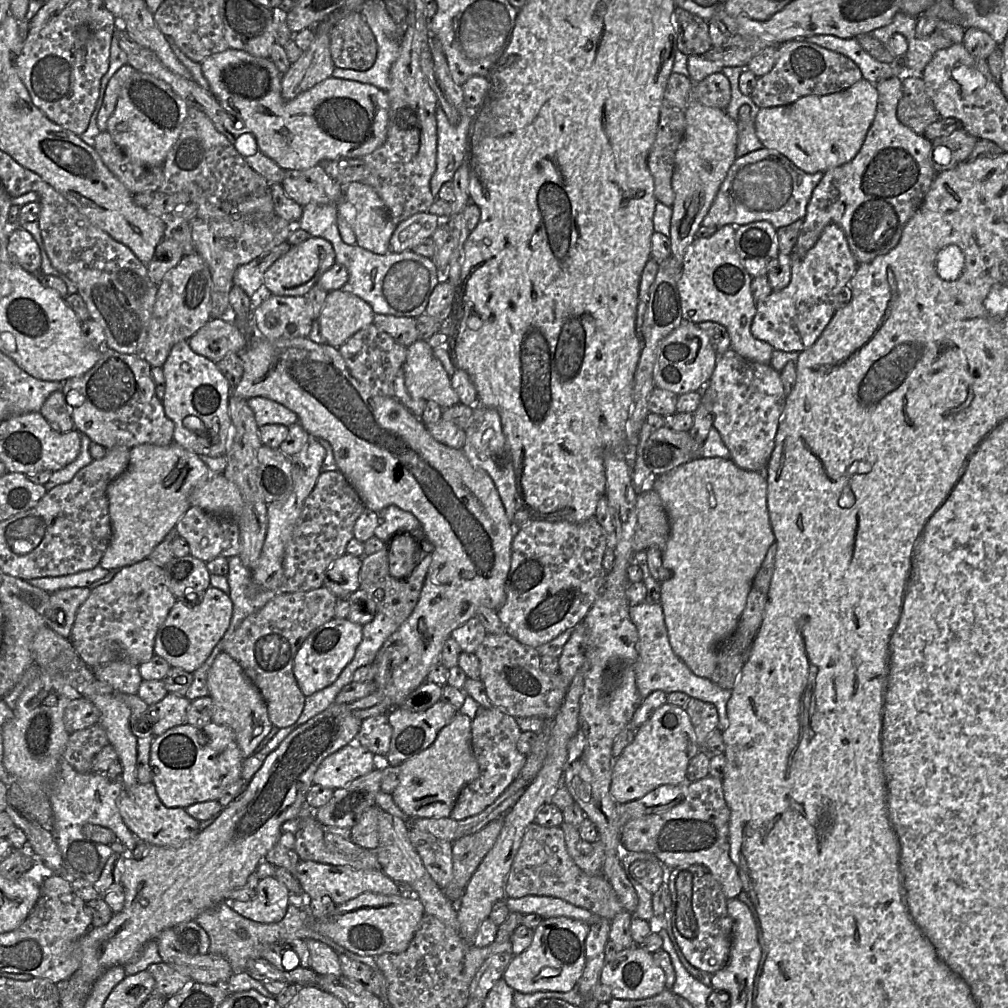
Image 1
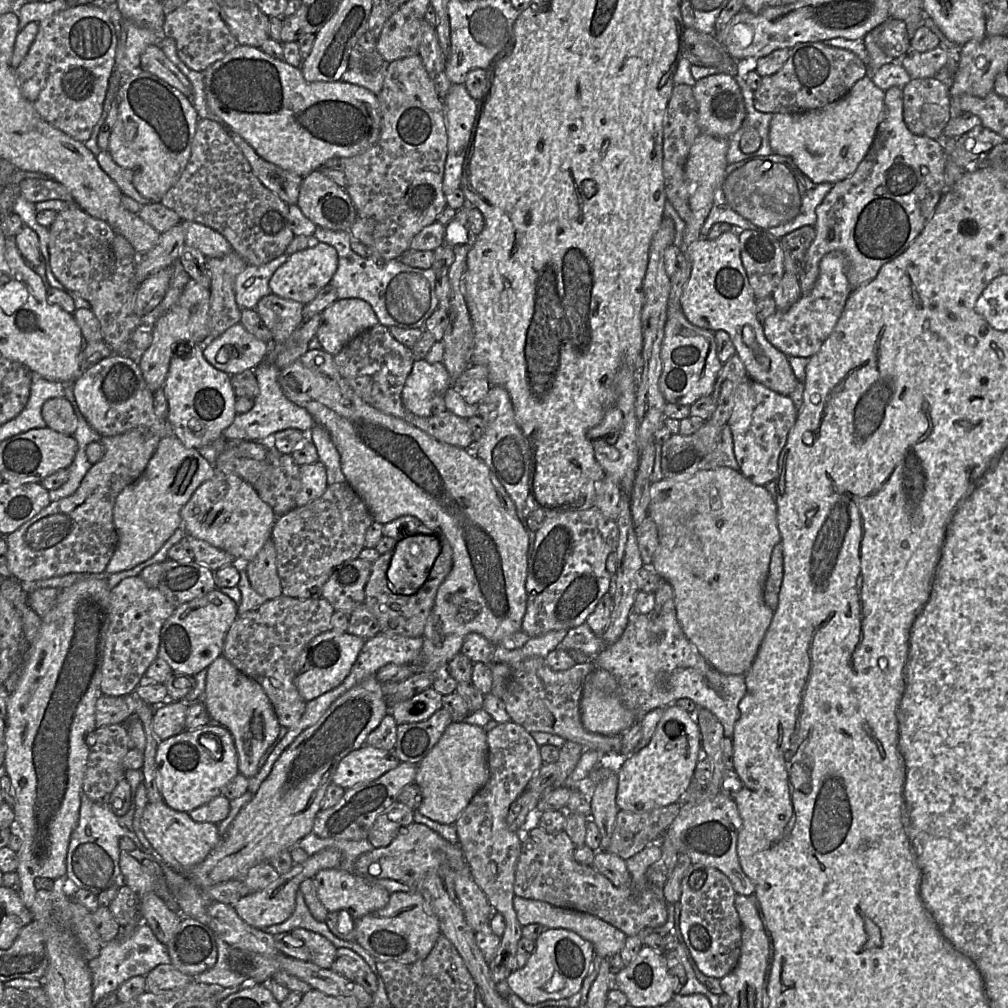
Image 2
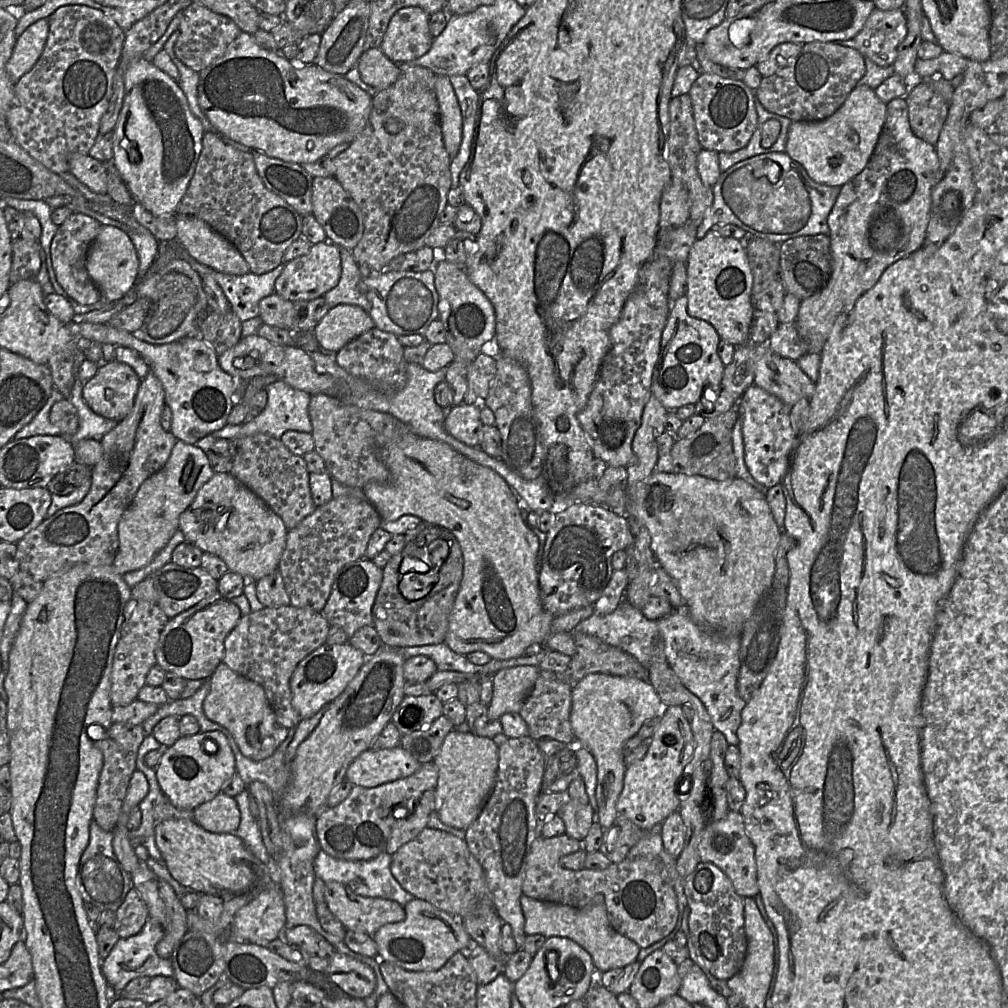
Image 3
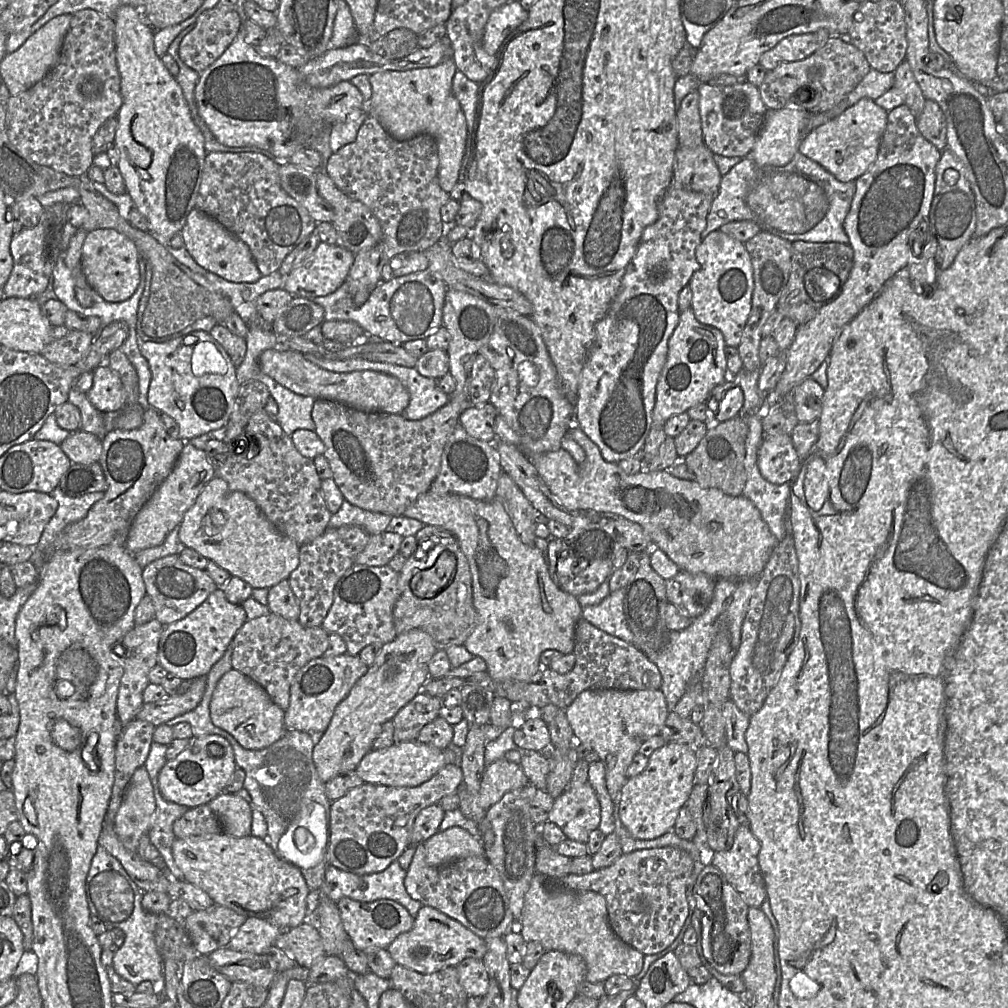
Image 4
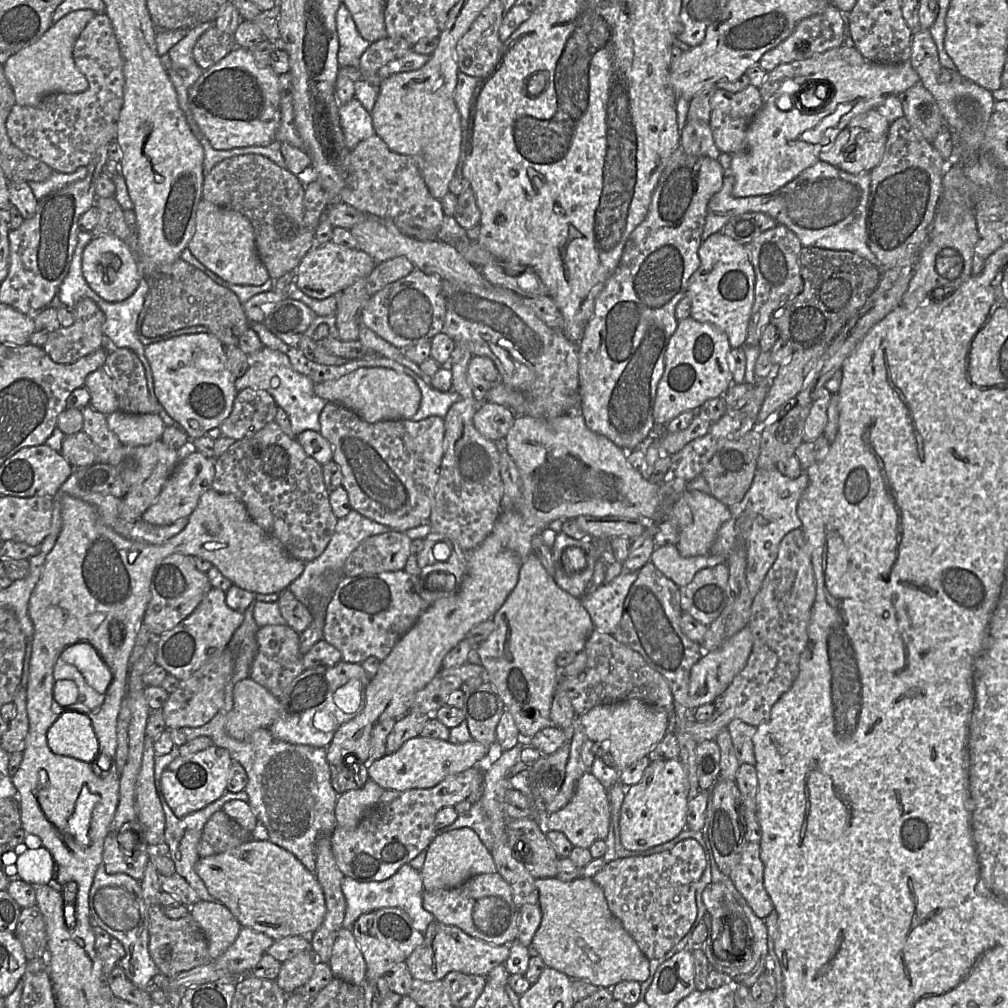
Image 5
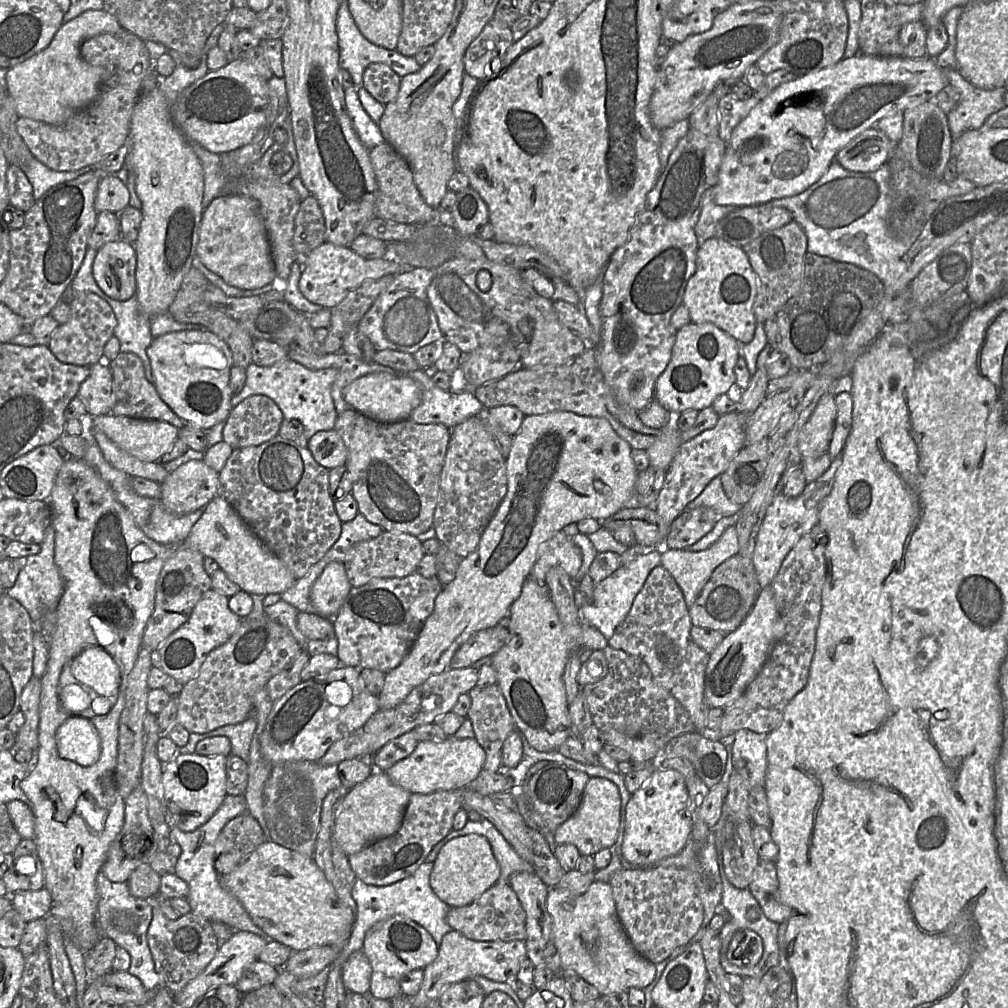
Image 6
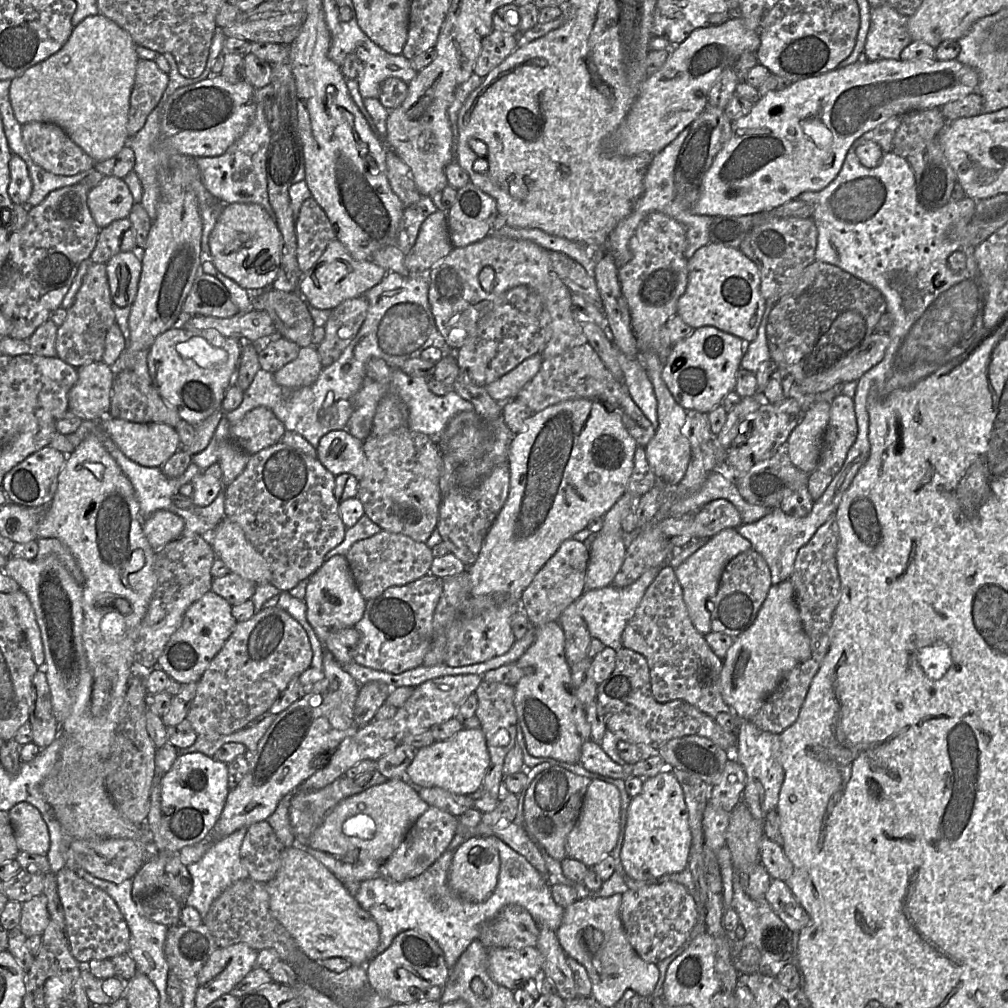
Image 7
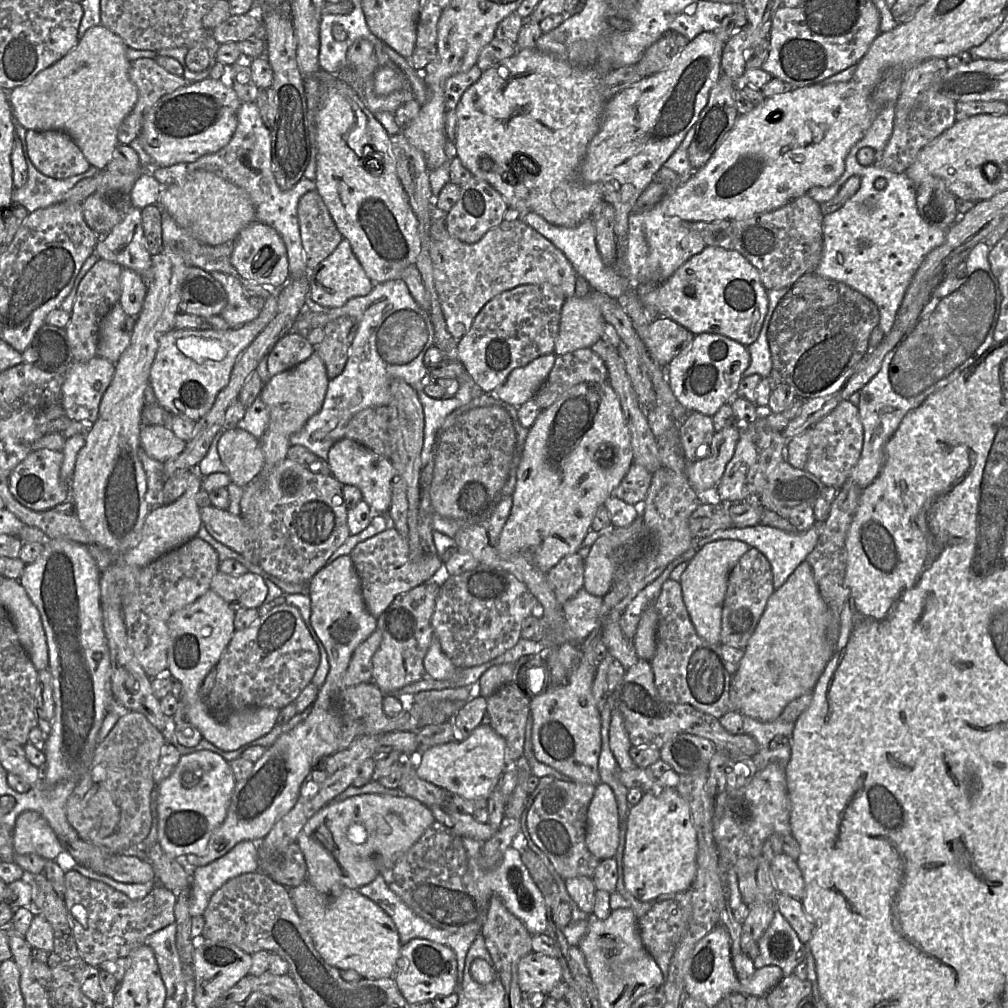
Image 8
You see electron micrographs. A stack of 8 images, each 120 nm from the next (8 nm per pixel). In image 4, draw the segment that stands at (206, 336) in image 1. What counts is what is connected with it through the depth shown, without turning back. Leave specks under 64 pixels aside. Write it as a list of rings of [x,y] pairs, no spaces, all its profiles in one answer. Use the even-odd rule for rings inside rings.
[[[275,348],[265,350],[259,357],[259,366],[263,373],[294,393],[311,396],[315,399],[336,401],[364,412],[377,412],[399,414],[409,405],[410,395],[405,386],[394,376],[376,371],[354,371],[338,373],[324,370],[310,362],[304,354],[288,348]]]

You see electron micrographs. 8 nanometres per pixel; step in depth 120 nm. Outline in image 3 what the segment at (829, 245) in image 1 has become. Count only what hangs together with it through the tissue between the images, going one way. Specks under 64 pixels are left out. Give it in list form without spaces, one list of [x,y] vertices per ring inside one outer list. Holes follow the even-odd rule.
[[[779,323],[769,339],[769,347],[775,354],[794,361],[807,353],[806,345],[799,336],[795,323]]]

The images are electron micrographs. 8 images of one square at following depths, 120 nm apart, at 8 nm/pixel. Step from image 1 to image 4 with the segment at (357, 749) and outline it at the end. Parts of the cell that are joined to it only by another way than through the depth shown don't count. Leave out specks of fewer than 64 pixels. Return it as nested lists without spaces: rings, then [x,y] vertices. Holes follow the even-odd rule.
[[[414,741],[395,742],[380,750],[371,749],[360,761],[355,772],[364,783],[388,787],[415,787],[428,781],[448,764],[460,766],[462,752],[455,747],[440,750],[431,745]]]

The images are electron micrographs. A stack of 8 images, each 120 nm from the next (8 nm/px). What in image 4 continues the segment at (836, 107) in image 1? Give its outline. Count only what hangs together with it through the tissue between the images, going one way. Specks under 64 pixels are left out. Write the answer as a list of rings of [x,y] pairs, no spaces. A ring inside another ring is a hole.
[[[862,98],[847,108],[838,117],[806,133],[799,145],[798,152],[821,165],[841,182],[856,181],[875,161],[883,134],[887,125],[888,112],[878,106],[874,100]]]

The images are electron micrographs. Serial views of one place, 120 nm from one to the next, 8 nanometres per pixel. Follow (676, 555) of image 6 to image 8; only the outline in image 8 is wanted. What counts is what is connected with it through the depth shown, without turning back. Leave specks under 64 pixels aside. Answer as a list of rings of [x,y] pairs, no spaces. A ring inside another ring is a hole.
[[[719,539],[706,544],[691,559],[679,581],[684,604],[697,634],[710,644],[721,643],[722,608],[728,575],[751,547],[736,539]]]

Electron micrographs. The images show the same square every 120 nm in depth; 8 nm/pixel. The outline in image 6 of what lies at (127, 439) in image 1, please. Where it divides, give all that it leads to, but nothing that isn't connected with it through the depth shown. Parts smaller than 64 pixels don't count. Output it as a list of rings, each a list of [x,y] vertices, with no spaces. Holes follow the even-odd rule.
[[[101,361],[89,366],[89,374],[80,384],[77,396],[84,403],[89,417],[111,412],[112,373],[108,362]]]

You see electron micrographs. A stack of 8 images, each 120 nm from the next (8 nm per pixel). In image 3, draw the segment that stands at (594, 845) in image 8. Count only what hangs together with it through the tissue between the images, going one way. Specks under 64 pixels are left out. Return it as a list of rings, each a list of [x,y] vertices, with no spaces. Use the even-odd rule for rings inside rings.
[[[565,795],[565,802],[563,803],[563,805],[561,806],[561,808],[559,809],[559,811],[556,814],[562,819],[562,821],[565,825],[565,835],[567,835],[579,842],[582,842],[585,840],[591,825],[594,823],[594,810],[591,807],[591,805],[590,804],[584,805],[577,801],[566,800],[566,795]]]

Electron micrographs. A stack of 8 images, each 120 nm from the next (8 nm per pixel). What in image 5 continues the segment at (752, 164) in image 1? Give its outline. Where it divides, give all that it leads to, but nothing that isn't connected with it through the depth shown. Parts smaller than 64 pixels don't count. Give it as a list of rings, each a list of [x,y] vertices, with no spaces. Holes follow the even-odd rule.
[[[819,160],[772,194],[737,198],[732,195],[733,183],[733,176],[725,173],[718,203],[715,206],[714,202],[712,209],[721,211],[719,215],[727,216],[727,221],[745,213],[764,213],[775,219],[778,225],[783,225],[791,230],[799,239],[802,247],[850,251],[865,258],[878,268],[879,261],[869,249],[865,237],[865,212],[870,193],[870,172],[853,175]]]

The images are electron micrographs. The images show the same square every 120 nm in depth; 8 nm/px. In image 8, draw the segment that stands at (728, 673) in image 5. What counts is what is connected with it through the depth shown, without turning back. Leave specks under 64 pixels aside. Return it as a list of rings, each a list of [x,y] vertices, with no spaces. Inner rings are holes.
[[[803,561],[787,581],[768,599],[757,627],[744,648],[738,670],[732,675],[730,708],[762,722],[778,718],[794,699],[813,691],[818,679],[834,655],[826,637],[828,612],[814,580],[812,568]]]

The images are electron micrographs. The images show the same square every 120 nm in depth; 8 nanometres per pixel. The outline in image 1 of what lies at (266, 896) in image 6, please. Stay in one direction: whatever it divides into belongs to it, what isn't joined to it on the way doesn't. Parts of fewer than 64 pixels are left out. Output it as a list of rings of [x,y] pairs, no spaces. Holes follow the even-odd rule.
[[[153,782],[138,783],[127,788],[118,801],[118,809],[127,827],[150,845],[178,848],[201,831],[200,821],[190,816],[184,808],[169,808],[164,805]]]

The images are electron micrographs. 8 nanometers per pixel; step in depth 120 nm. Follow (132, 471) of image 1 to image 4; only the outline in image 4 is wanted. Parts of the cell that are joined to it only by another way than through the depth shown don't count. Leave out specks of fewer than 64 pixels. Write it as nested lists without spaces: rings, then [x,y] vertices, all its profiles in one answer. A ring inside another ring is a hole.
[[[185,442],[179,458],[167,478],[158,486],[149,500],[137,513],[130,527],[125,548],[132,554],[160,545],[166,536],[178,526],[201,492],[215,476],[215,465],[204,450]]]

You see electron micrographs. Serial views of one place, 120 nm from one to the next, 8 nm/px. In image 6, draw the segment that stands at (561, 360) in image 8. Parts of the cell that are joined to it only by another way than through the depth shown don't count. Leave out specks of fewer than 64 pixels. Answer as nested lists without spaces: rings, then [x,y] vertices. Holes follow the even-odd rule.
[[[589,345],[580,355],[561,365],[517,367],[502,378],[475,388],[474,395],[485,408],[511,405],[517,407],[525,416],[570,411],[579,415],[605,418],[632,449],[646,450],[660,434],[660,429],[645,426],[635,410],[616,399],[597,364],[595,350]]]

